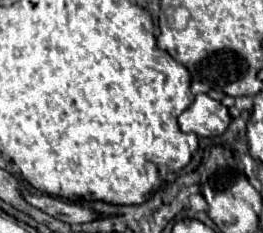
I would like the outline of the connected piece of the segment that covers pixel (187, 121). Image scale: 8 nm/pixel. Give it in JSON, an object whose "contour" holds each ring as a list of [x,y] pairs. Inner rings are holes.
{"contour":[[[197,94],[193,104],[179,116],[181,130],[197,136],[221,136],[229,122],[231,116],[227,108],[207,94]]]}

